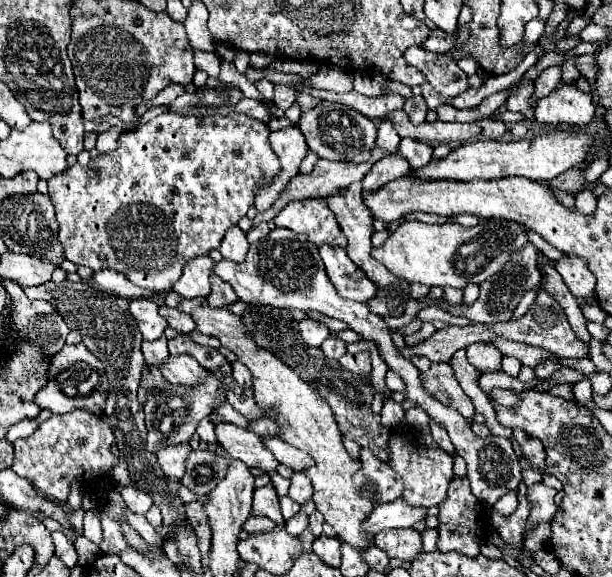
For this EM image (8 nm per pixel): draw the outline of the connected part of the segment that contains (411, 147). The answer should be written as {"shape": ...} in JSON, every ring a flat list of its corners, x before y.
{"shape":[[401,138,397,152,401,156,405,156,409,160,411,170,419,170,421,166,425,166,431,160,431,152,433,148,429,144,421,144,417,140,409,140,409,138]]}

